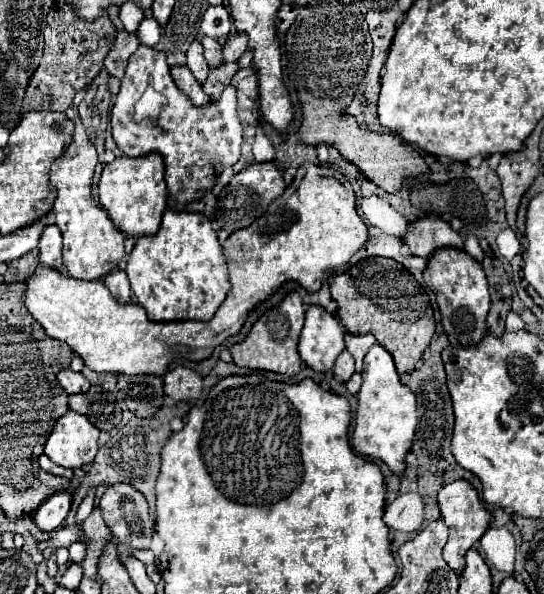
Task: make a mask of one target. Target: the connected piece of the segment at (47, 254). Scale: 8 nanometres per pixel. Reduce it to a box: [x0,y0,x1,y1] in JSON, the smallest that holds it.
[38,225,62,269]

